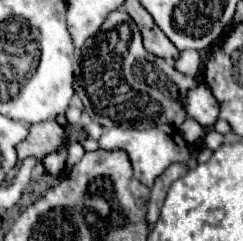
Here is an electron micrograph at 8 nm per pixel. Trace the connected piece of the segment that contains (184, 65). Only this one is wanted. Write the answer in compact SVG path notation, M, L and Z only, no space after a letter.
M181 52L179 60L175 60L173 64L181 74L195 77L201 70L201 56L197 52Z

